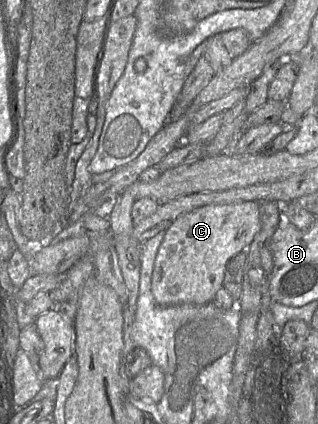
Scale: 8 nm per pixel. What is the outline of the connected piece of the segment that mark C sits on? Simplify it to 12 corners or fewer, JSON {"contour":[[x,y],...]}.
{"contour":[[256,201],[207,205],[165,230],[160,306],[204,305],[260,228]]}

